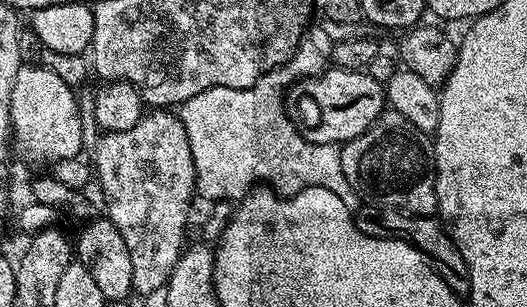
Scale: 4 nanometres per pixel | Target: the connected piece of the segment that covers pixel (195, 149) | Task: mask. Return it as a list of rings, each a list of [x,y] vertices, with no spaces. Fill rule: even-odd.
[[[305,38],[285,64],[258,78],[254,86],[211,88],[202,94],[194,94],[194,98],[179,105],[178,115],[182,126],[186,126],[187,135],[192,132],[189,138],[190,150],[194,154],[194,170],[204,168],[204,172],[212,172],[212,168],[208,168],[212,160],[231,159],[242,152],[264,157],[277,156],[284,160],[324,160],[324,176],[328,176],[328,184],[332,184],[331,192],[346,202],[347,209],[359,211],[362,201],[350,182],[346,182],[346,174],[342,174],[340,148],[334,144],[317,144],[315,139],[309,137],[307,140],[284,113],[284,91],[291,84],[292,87],[299,85],[309,76],[319,76],[325,67],[326,52],[311,38]],[[224,140],[228,140],[228,144],[224,144]],[[272,148],[276,148],[276,152],[272,152]]]

